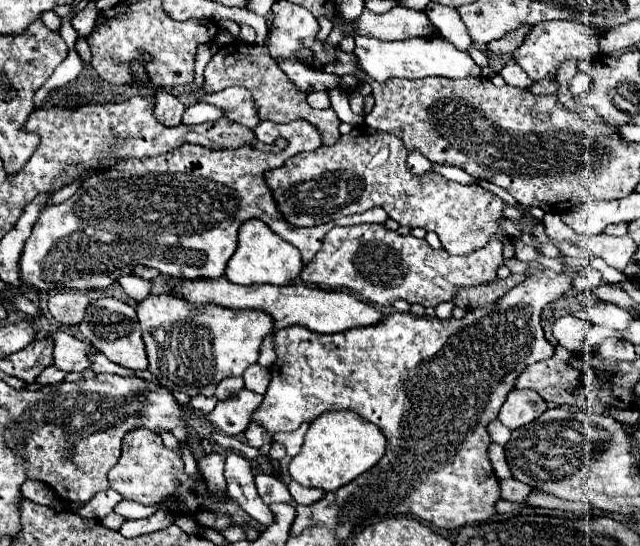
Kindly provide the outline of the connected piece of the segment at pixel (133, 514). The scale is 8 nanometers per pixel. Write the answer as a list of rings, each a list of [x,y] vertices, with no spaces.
[[[121,501],[115,505],[113,509],[117,515],[121,515],[123,519],[143,519],[143,517],[149,517],[155,513],[155,507],[147,507],[147,505],[141,505],[141,503],[135,503],[135,501]]]

